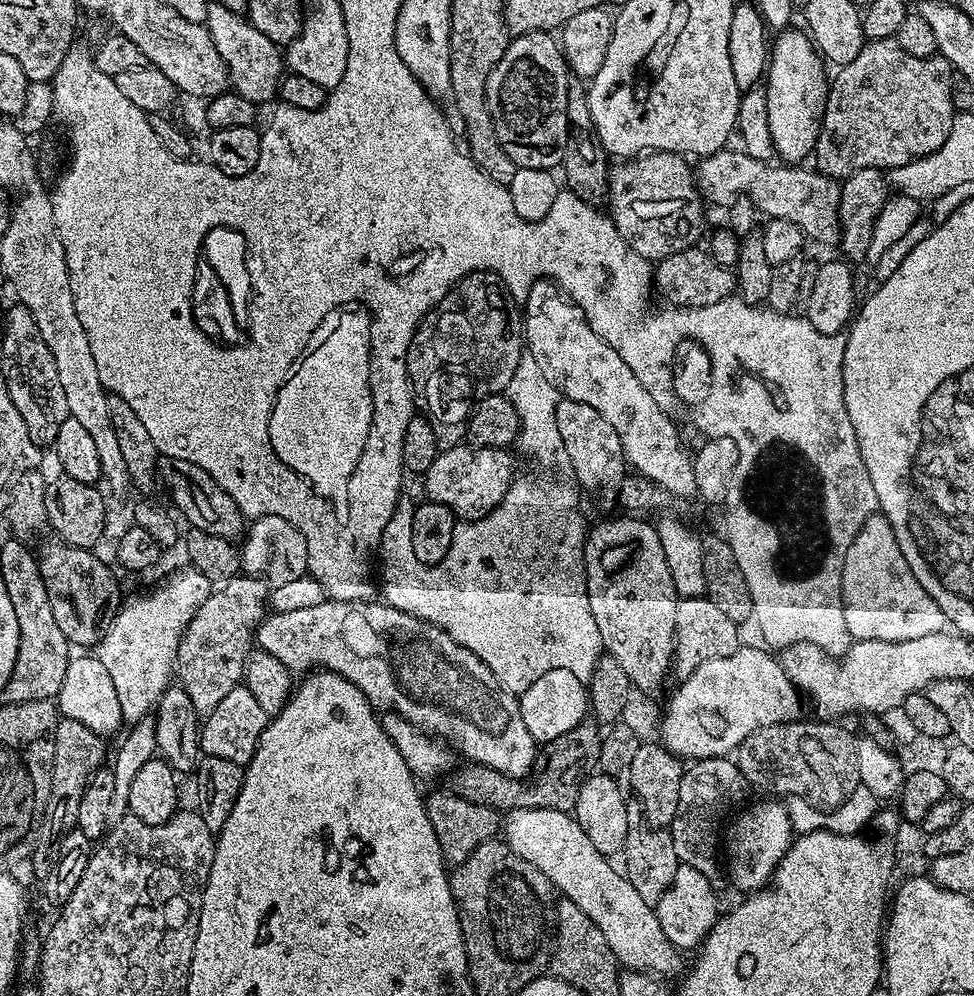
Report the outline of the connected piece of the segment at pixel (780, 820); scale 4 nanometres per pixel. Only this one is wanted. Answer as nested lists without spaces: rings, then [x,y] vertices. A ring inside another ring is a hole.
[[[768,798],[765,804],[756,804],[749,812],[741,811],[732,829],[728,832],[728,852],[726,848],[726,876],[732,879],[736,888],[741,888],[741,893],[751,894],[769,887],[772,875],[776,873],[777,866],[782,862],[786,850],[792,845],[794,833],[792,823],[788,817],[787,807],[779,799]]]

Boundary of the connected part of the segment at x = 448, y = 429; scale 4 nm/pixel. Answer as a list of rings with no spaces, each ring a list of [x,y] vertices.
[[[471,272],[469,276],[464,276],[460,282],[453,286],[448,292],[446,298],[442,298],[442,302],[437,304],[427,316],[424,317],[423,322],[417,326],[414,338],[408,347],[408,378],[412,382],[413,393],[425,404],[427,415],[434,424],[434,434],[441,438],[447,436],[460,436],[456,438],[467,437],[468,434],[468,418],[472,414],[478,402],[482,402],[488,396],[499,396],[510,386],[510,378],[514,378],[514,370],[518,370],[518,362],[526,354],[525,335],[522,327],[522,316],[518,311],[516,313],[517,305],[510,299],[506,285],[500,279],[500,275],[496,272]]]

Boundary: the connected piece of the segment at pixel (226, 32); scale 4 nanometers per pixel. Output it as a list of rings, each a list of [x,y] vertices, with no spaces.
[[[219,2],[209,3],[204,25],[228,68],[231,89],[257,106],[264,106],[272,98],[274,100],[286,72],[286,60],[281,47],[262,34],[247,17],[232,12]]]

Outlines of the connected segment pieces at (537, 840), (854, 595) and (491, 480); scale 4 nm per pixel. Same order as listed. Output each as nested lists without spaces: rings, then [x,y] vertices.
[[[514,809],[503,817],[502,840],[514,854],[518,854],[518,858],[526,858],[530,866],[542,870],[563,899],[574,902],[590,914],[590,922],[602,930],[606,942],[610,942],[610,950],[614,950],[617,961],[625,969],[655,974],[660,978],[681,975],[681,949],[675,948],[666,934],[662,934],[655,907],[638,895],[638,890],[634,890],[623,871],[612,869],[613,861],[609,857],[594,850],[572,812]]]
[[[882,514],[866,518],[862,530],[858,530],[854,542],[850,542],[850,550],[846,550],[846,558],[842,566],[840,596],[844,600],[846,630],[850,630],[853,641],[910,642],[910,638],[938,634],[945,631],[946,628],[944,611],[938,606],[938,602],[934,602],[934,598],[930,598],[930,594],[926,594],[922,582],[918,582],[918,578],[914,578],[914,574],[898,546],[898,538],[894,538],[894,530]]]
[[[464,442],[457,444],[460,444],[457,448],[441,450],[434,458],[434,466],[422,474],[424,492],[431,503],[449,508],[457,521],[481,520],[499,506],[514,483],[511,451],[508,448],[478,448]]]

